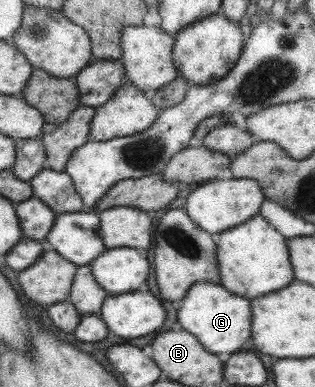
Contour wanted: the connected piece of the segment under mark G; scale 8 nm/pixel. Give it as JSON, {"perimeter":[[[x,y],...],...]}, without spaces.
{"perimeter":[[[199,282],[192,284],[183,295],[181,307],[177,309],[177,322],[183,330],[191,332],[207,352],[233,354],[239,350],[241,342],[249,338],[249,306],[250,299],[225,290],[219,283]]]}

